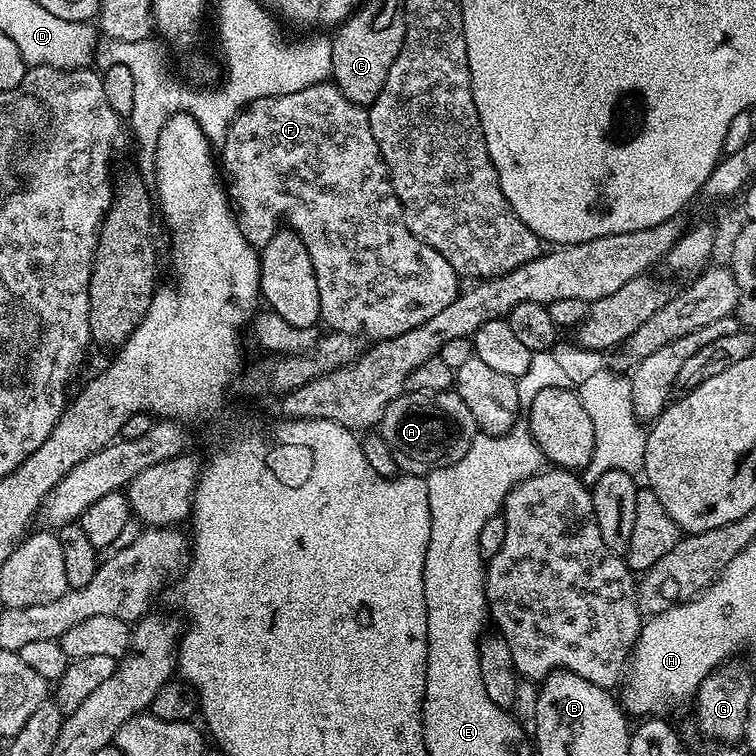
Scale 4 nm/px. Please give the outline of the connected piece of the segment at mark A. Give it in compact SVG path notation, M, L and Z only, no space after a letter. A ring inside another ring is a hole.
M454 390L447 392L401 392L398 398L386 406L378 425L378 434L390 446L390 454L394 454L394 462L401 473L409 476L427 477L435 468L445 468L462 458L470 450L473 438L478 434L474 414L470 414L466 402Z

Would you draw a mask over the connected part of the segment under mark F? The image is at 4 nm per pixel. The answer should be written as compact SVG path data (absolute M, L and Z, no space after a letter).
M331 82L315 84L306 86L306 90L298 90L298 94L282 94L270 98L258 98L254 102L250 102L233 118L227 134L219 145L218 160L222 165L222 172L226 180L226 175L228 175L230 199L236 213L236 221L240 224L240 233L251 244L263 246L266 242L270 242L272 235L283 224L297 232L302 238L302 242L310 254L310 262L314 262L314 278L318 282L318 298L320 299L320 320L322 324L325 324L325 329L363 338L365 341L368 339L368 342L389 340L426 322L426 318L434 318L434 314L438 314L438 310L446 310L446 306L450 306L450 302L454 302L462 284L461 277L456 275L454 266L450 266L450 262L446 262L446 258L442 258L442 254L438 254L438 250L426 246L426 242L414 238L414 234L410 234L410 230L406 230L404 211L392 185L392 180L388 177L388 168L378 150L378 142L374 142L368 113L361 105L350 102L350 98L343 96L336 89L335 84Z

